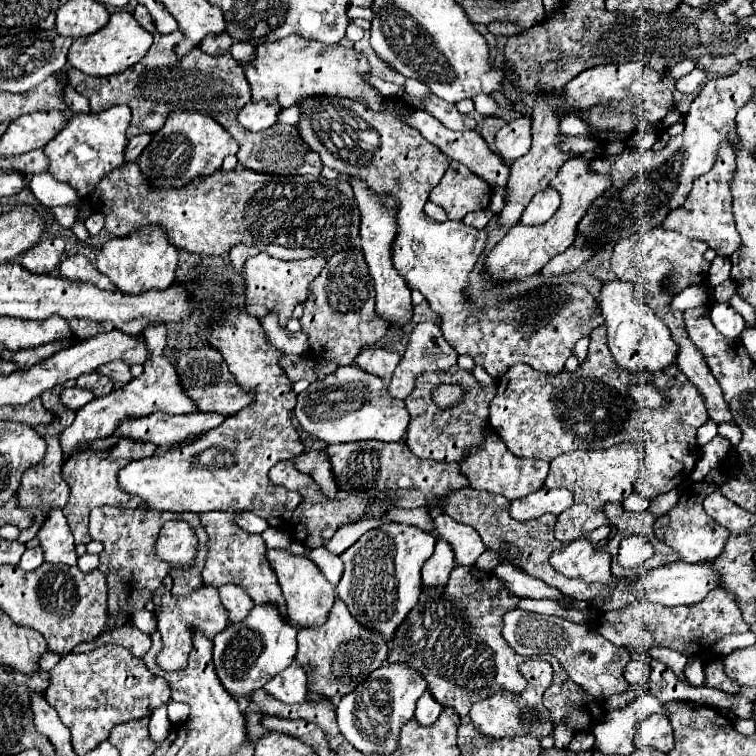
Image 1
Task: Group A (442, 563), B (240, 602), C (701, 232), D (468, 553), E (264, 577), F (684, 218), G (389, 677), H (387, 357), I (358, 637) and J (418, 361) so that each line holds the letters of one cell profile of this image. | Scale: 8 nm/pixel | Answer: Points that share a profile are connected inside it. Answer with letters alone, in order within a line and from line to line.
A
B
C F
D
E
G
H
I
J

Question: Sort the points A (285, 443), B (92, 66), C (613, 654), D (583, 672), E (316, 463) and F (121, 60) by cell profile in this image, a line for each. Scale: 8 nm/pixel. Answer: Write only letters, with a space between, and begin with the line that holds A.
A
B F
C D
E

